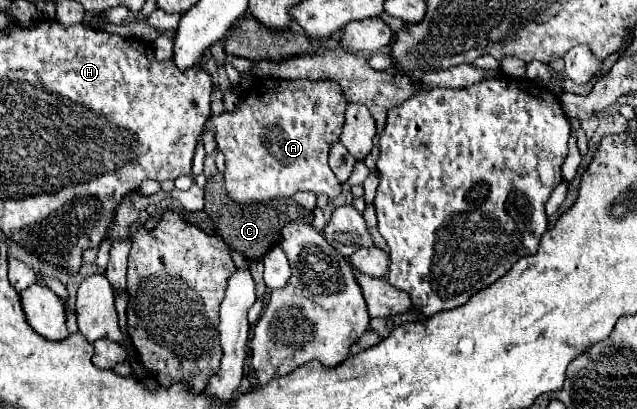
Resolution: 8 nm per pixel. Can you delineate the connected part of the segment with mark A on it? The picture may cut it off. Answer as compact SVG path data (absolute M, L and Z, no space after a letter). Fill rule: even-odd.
M331 80L311 82L275 82L273 88L251 88L235 112L223 112L213 116L209 122L215 126L215 140L219 150L225 154L225 184L233 200L241 204L251 204L255 200L273 200L289 198L299 190L309 190L317 196L325 194L331 200L341 194L341 182L335 178L333 170L327 164L327 152L331 142L339 138L343 126L343 108L347 100L339 94L339 86Z

